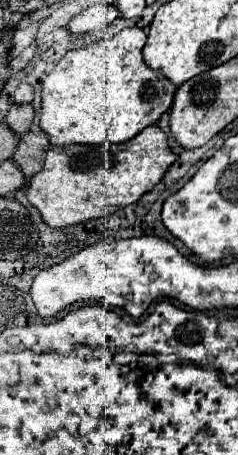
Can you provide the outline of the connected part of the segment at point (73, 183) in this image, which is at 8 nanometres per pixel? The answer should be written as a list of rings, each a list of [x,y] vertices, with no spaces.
[[[150,125],[136,137],[118,145],[66,145],[52,147],[40,173],[26,185],[28,201],[40,211],[42,221],[50,227],[66,227],[88,219],[106,217],[116,209],[136,203],[150,191],[174,163],[166,133]]]

